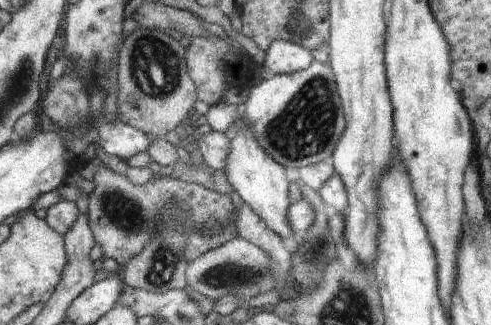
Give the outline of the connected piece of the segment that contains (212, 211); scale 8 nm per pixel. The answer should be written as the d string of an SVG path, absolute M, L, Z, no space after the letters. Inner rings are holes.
M104 163L96 168L93 184L93 191L88 194L89 204L85 214L88 225L93 233L95 244L101 246L103 252L101 260L113 258L121 269L152 241L154 231L160 226L158 220L160 209L172 207L176 201L188 205L190 218L194 221L194 229L189 233L187 248L184 250L188 263L208 250L219 248L224 242L238 236L238 230L232 221L234 204L230 195L222 195L217 191L173 176L158 175L150 183L136 185L128 179L127 175L113 171ZM211 217L220 221L222 226L220 235L204 234L204 224Z

